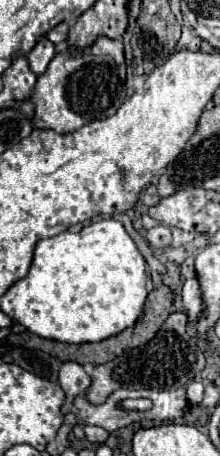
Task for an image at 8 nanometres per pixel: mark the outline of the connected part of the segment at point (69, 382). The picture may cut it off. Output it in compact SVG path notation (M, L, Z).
M63 362L59 370L59 386L65 392L65 404L61 406L61 412L67 414L73 411L73 398L77 394L83 394L91 384L89 374L83 370L77 362Z

